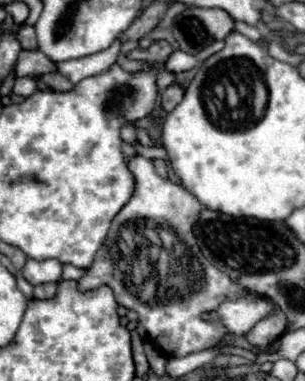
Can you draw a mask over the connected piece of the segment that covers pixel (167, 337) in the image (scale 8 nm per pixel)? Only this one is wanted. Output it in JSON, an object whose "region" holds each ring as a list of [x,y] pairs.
{"region":[[[135,155],[127,161],[133,177],[135,177],[135,191],[127,205],[115,215],[111,221],[111,229],[107,239],[103,241],[101,249],[95,255],[95,261],[85,277],[79,279],[79,289],[97,289],[99,285],[109,285],[115,293],[119,305],[135,311],[139,315],[139,323],[147,331],[149,339],[171,357],[185,357],[195,351],[209,349],[221,341],[225,329],[215,323],[215,327],[201,319],[201,313],[217,309],[217,305],[225,299],[237,299],[245,293],[235,281],[231,281],[223,271],[213,267],[199,251],[197,241],[193,237],[193,225],[201,211],[201,203],[179,183],[165,181],[155,173],[153,161]]]}

